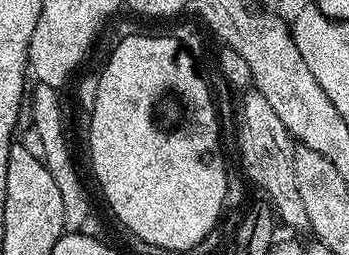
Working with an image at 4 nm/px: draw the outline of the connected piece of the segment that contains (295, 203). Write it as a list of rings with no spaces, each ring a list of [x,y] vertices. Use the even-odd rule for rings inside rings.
[[[246,91],[241,94],[242,106],[236,109],[236,130],[237,130],[237,152],[242,152],[242,165],[246,168],[246,173],[250,176],[250,181],[254,185],[259,185],[266,192],[265,200],[272,206],[277,220],[282,221],[290,229],[309,230],[308,211],[304,211],[304,202],[300,199],[300,191],[296,191],[296,171],[294,170],[295,142],[290,136],[290,132],[280,123],[276,111],[272,111],[272,106],[268,104],[268,99],[256,91]]]

